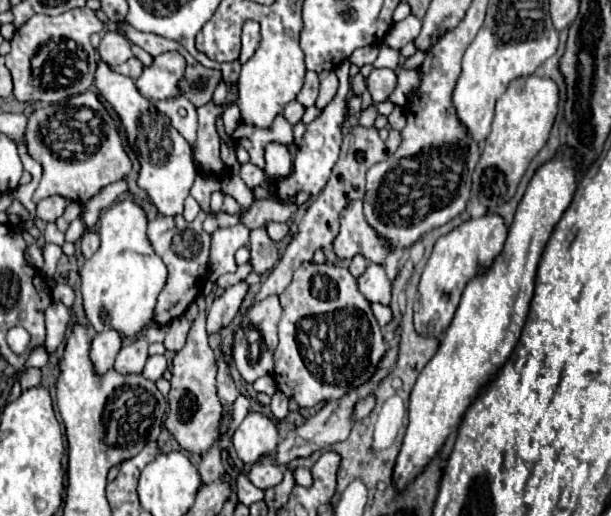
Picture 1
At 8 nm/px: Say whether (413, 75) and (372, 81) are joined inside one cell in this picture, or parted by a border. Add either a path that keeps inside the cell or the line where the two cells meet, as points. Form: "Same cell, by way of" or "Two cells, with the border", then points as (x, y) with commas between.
Two cells, with the border (387, 101), (387, 99), (390, 97), (390, 94), (393, 94), (394, 88), (396, 88), (397, 86), (396, 71)

